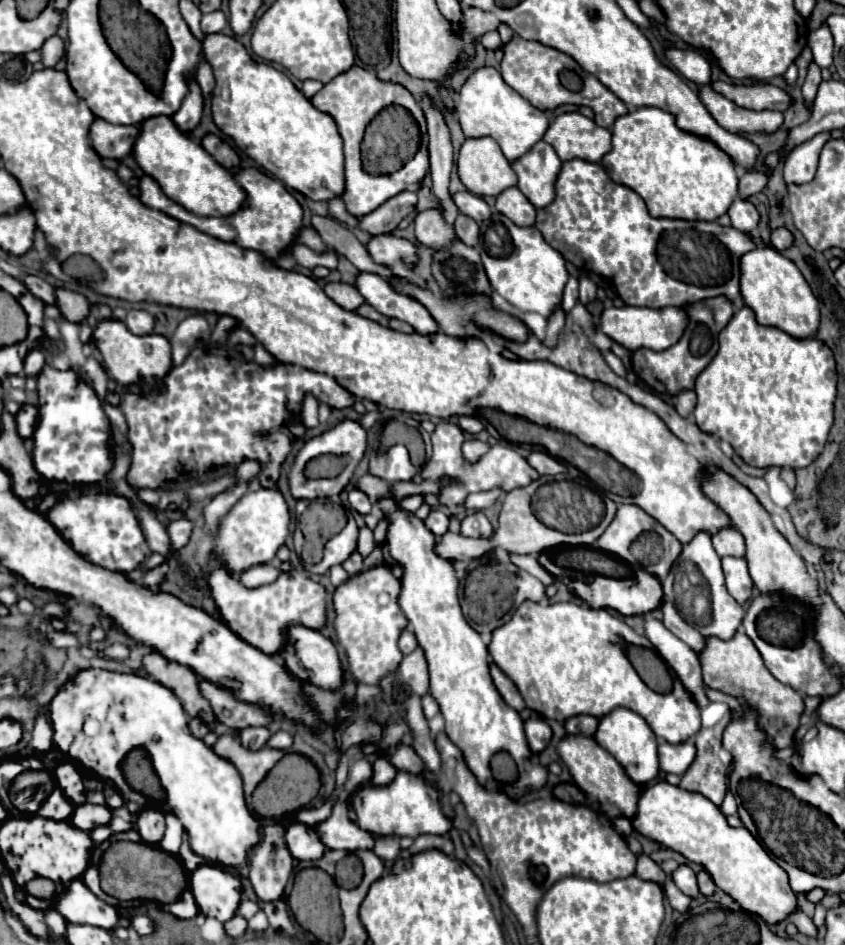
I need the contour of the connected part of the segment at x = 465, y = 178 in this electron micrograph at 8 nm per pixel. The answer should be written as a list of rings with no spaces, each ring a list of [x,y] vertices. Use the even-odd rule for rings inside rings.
[[[468,138],[460,148],[458,158],[458,176],[468,192],[476,196],[498,196],[506,188],[512,188],[518,184],[518,178],[510,166],[510,162],[504,158],[498,142],[494,138]]]

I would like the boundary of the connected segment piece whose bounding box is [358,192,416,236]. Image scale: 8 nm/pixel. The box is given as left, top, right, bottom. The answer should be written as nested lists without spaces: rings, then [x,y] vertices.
[[[400,192],[396,196],[392,196],[388,202],[384,202],[382,206],[378,206],[372,214],[366,214],[358,228],[378,236],[378,234],[386,234],[398,228],[400,220],[410,216],[416,210],[416,194],[414,192]]]

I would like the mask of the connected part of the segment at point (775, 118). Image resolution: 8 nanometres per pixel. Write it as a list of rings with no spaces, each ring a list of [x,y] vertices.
[[[710,84],[700,86],[698,96],[700,96],[702,104],[706,106],[706,110],[712,114],[712,118],[722,128],[726,128],[734,134],[740,134],[740,132],[776,132],[784,122],[782,112],[774,112],[774,110],[754,112],[754,110],[740,108],[732,100],[724,98],[716,90],[712,90]]]

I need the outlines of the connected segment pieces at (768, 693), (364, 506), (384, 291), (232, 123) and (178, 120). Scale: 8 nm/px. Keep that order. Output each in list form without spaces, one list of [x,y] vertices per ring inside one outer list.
[[[736,632],[732,640],[708,638],[706,648],[700,654],[700,664],[702,664],[704,684],[708,688],[740,698],[742,702],[758,710],[760,726],[766,730],[766,734],[770,736],[776,748],[788,748],[794,744],[794,734],[800,724],[800,714],[804,712],[804,700],[794,688],[778,682],[770,674],[770,670],[762,662],[760,652],[744,632]]]
[[[352,488],[352,490],[350,490],[348,500],[350,500],[352,508],[354,508],[354,510],[358,510],[360,514],[370,514],[372,502],[370,502],[370,498],[368,498],[364,492],[360,492],[358,488]]]
[[[360,274],[356,280],[356,288],[366,298],[370,306],[374,306],[380,314],[388,318],[398,318],[408,322],[418,334],[436,334],[438,324],[428,314],[428,310],[402,294],[396,294],[388,280],[380,278],[378,274]]]
[[[210,34],[202,50],[216,76],[216,88],[212,92],[212,116],[216,126],[232,136],[238,148],[258,166],[288,188],[312,200],[332,200],[344,194],[342,138],[334,118],[316,110],[284,72],[254,62],[236,38]]]
[[[192,76],[188,80],[188,94],[184,96],[180,110],[172,116],[172,120],[180,130],[188,132],[188,130],[194,130],[198,126],[200,116],[202,116],[202,92],[200,92],[196,78]]]

